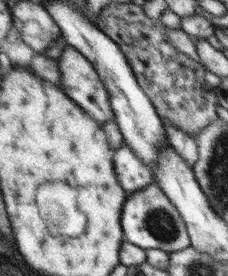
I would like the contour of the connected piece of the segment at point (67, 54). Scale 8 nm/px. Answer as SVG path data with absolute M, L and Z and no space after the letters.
M68 44L56 60L60 69L58 86L64 94L72 97L72 101L80 105L80 108L101 127L107 121L115 120L108 91L102 85L96 69L93 69L92 62Z

